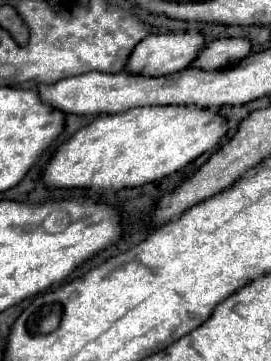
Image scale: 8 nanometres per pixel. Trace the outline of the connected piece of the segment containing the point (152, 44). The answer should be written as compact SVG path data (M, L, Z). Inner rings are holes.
M179 30L179 32L169 32L169 34L151 34L135 46L125 70L143 72L145 76L163 76L163 74L169 74L169 72L177 72L177 70L187 68L199 56L199 52L205 48L205 44L207 44L207 36L199 30Z

